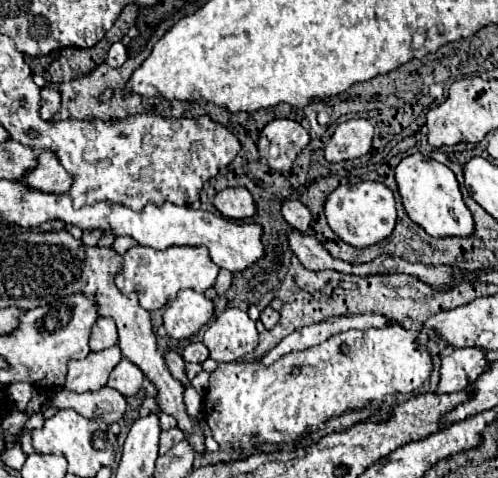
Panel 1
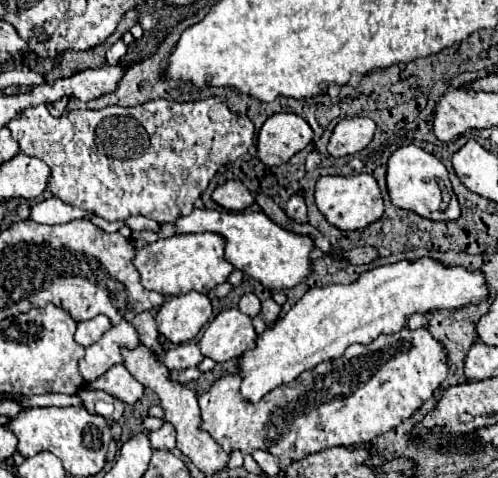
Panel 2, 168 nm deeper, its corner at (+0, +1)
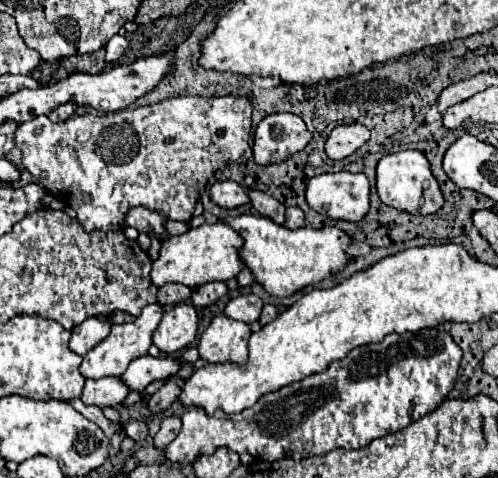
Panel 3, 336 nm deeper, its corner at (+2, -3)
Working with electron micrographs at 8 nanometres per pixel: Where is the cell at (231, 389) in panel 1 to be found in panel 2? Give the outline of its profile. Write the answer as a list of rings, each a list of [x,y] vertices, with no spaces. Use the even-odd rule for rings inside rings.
[[[426,328],[402,330],[392,336],[378,336],[370,346],[354,344],[344,356],[324,362],[288,386],[268,392],[260,402],[250,402],[240,396],[240,380],[244,378],[240,372],[224,374],[198,398],[202,410],[202,430],[206,430],[226,452],[240,450],[252,454],[254,450],[266,450],[286,460],[302,460],[304,456],[326,448],[370,442],[392,430],[432,396],[432,392],[444,382],[446,374],[448,366],[442,344],[434,340]]]

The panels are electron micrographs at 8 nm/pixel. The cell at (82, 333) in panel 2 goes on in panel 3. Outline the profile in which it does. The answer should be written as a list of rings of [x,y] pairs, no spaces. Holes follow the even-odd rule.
[[[88,318],[82,324],[72,328],[70,338],[70,350],[78,356],[84,356],[88,350],[92,350],[96,344],[100,344],[110,334],[110,322],[102,318]]]

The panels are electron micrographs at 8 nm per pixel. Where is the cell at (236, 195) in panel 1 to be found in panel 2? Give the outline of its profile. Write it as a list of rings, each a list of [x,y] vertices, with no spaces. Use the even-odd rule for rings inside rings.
[[[230,180],[212,192],[212,200],[224,210],[242,212],[254,204],[254,196],[240,180]]]

